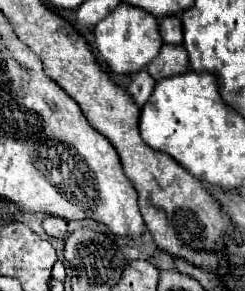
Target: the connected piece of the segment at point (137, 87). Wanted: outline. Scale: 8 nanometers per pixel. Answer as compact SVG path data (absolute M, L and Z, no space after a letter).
M143 70L143 72L137 72L137 74L133 76L133 80L131 80L127 92L131 94L133 102L135 102L139 108L143 108L145 102L149 100L149 96L151 96L153 88L155 88L155 82L147 76L147 70Z

